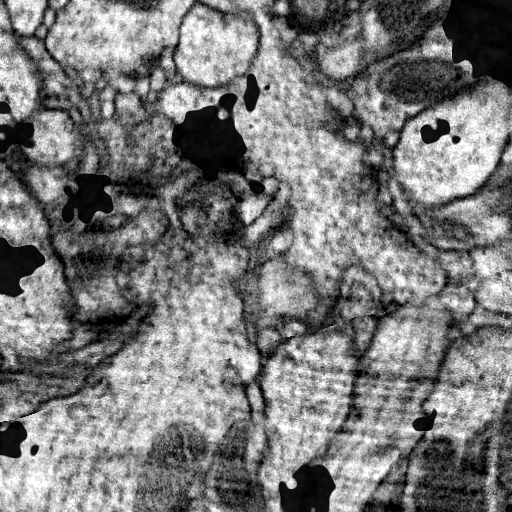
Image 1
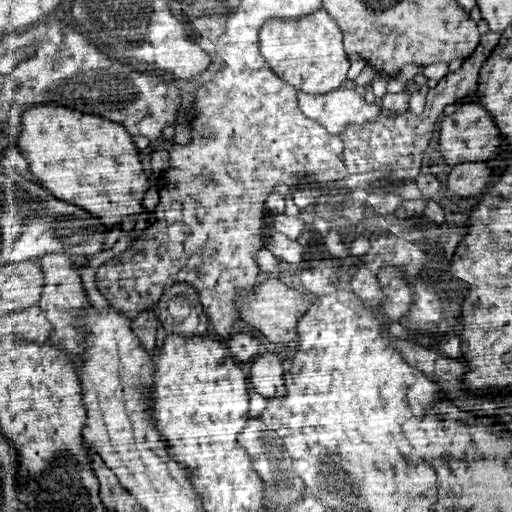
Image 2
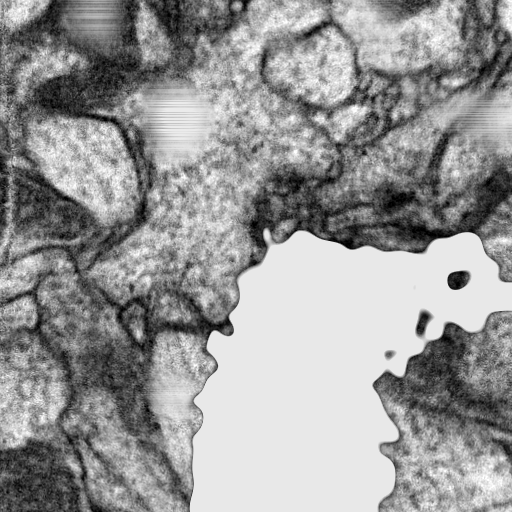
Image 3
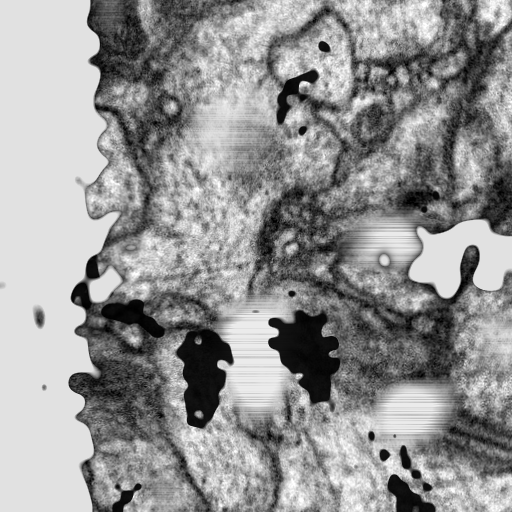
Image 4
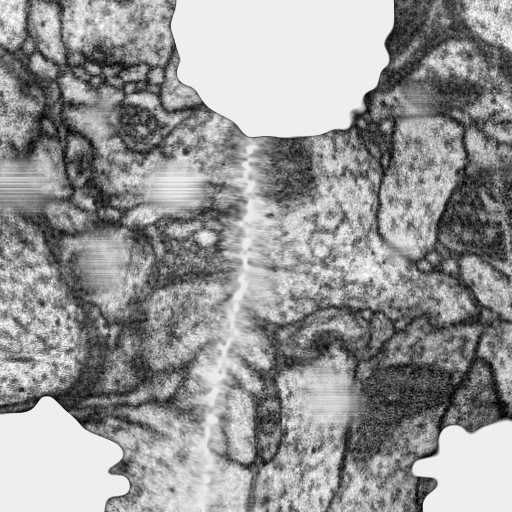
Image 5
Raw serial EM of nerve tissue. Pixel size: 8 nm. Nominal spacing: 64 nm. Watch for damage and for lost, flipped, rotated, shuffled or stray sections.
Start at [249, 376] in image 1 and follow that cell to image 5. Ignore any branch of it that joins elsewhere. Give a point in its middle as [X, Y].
[242, 418]

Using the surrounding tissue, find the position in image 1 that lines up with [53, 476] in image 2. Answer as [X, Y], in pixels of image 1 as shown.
[448, 465]

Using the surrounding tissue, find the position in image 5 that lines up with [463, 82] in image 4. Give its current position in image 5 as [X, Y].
[39, 86]

